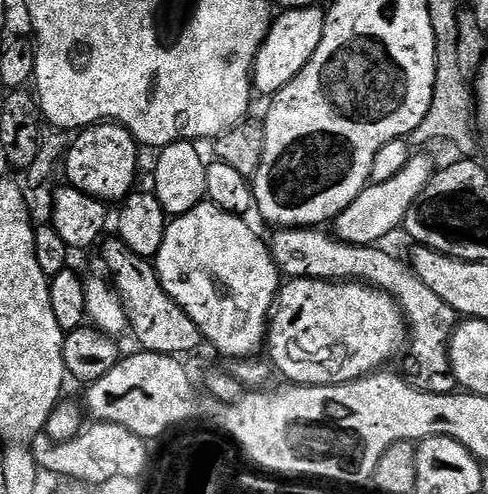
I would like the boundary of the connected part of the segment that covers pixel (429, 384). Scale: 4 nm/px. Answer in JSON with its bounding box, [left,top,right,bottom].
[270,228,458,394]

